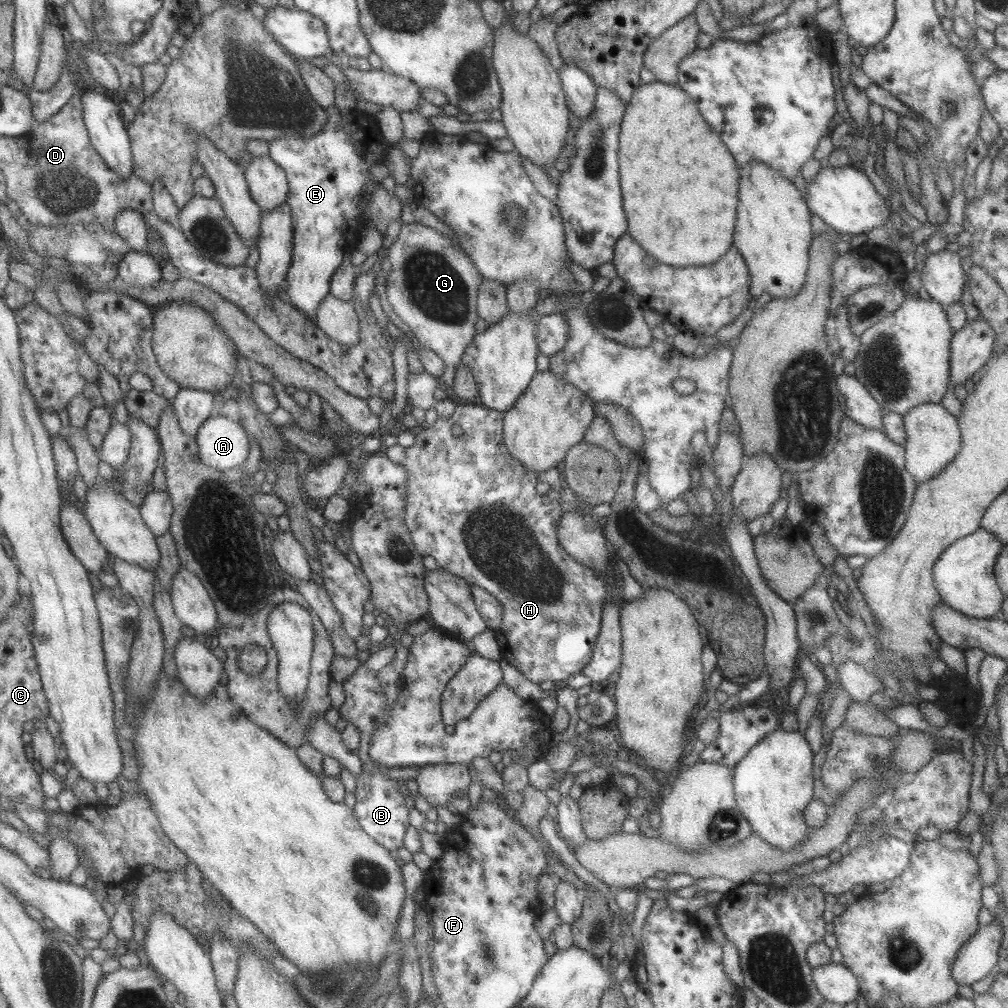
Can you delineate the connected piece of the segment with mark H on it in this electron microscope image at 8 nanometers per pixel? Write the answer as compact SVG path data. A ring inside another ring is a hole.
M458 401L454 412L447 418L436 417L432 424L424 424L416 428L411 446L404 449L395 443L385 450L384 455L391 462L403 466L405 474L407 474L406 492L404 492L404 525L410 532L416 552L422 557L425 555L432 556L439 568L492 594L499 602L502 610L501 622L494 629L502 658L511 666L514 666L525 678L537 685L540 682L545 682L545 680L551 680L554 683L556 680L565 680L571 674L580 672L592 657L592 648L599 634L600 616L608 594L608 587L605 585L605 580L602 580L603 575L596 574L590 568L575 562L575 559L571 558L565 552L565 549L560 547L557 538L557 522L563 511L561 511L557 501L559 500L557 490L563 486L563 480L559 479L559 472L556 468L553 468L545 472L535 473L525 469L521 463L515 461L515 458L507 453L506 446L502 443L502 420L502 412L485 407L481 408L481 406L475 406L469 402ZM453 426L459 428L459 434L453 434L453 430L451 430Z

